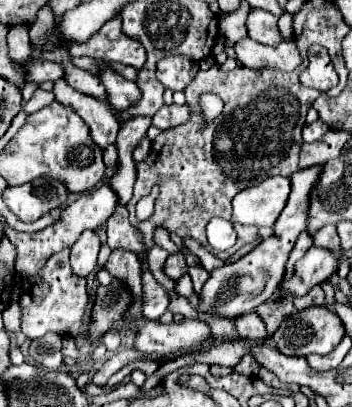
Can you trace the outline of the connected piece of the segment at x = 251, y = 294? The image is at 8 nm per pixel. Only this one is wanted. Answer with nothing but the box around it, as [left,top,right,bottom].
[199,166,321,318]

